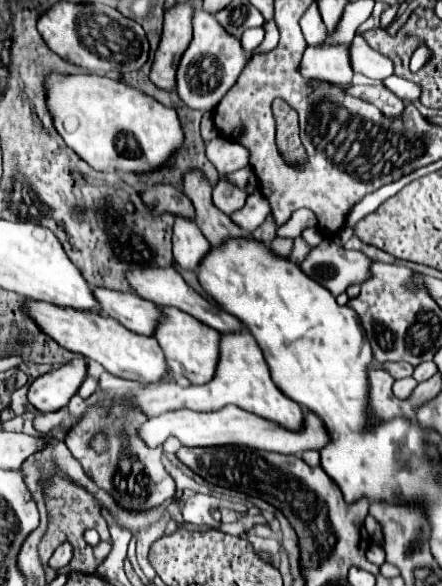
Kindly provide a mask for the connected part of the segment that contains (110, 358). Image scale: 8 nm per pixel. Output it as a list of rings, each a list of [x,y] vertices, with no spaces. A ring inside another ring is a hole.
[[[25,299],[25,313],[35,321],[35,325],[39,325],[39,329],[43,329],[43,333],[47,333],[61,347],[101,363],[109,373],[117,377],[155,383],[161,381],[167,373],[167,363],[159,343],[153,337],[145,337],[129,331],[127,327],[123,327],[119,321],[111,317],[103,317],[99,313],[87,313],[79,309],[65,309],[59,305],[31,301],[31,299]]]

